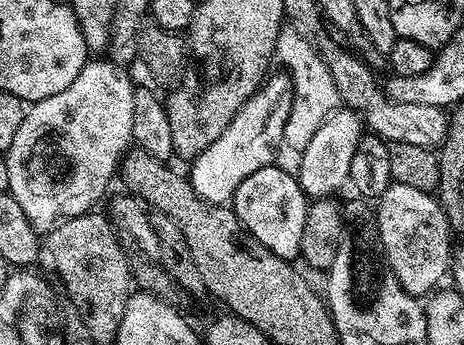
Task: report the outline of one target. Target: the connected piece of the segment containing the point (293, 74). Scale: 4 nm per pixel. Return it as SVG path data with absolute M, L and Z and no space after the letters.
M292 26L282 27L277 39L276 63L286 68L287 79L291 85L293 97L291 110L285 123L284 147L300 150L315 138L315 130L323 126L323 122L341 104L339 90L335 90L335 81L331 78L331 70L327 70L327 62L323 62L320 52L314 48L308 36L300 36Z

